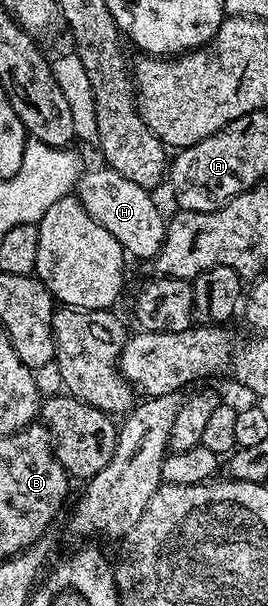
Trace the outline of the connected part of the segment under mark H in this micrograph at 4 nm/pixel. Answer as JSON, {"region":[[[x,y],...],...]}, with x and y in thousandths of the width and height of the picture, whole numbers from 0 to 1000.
{"region":[[[396,277],[373,281],[332,279],[295,289],[287,302],[287,325],[299,337],[317,343],[317,350],[347,360],[347,363],[377,370],[377,376],[392,376],[392,383],[407,383],[407,389],[422,389],[422,396],[437,396],[437,403],[451,403],[463,414],[478,421],[489,419],[504,426],[575,427],[590,419],[601,403],[616,396],[616,383],[623,381],[623,366],[616,353],[578,342],[567,315],[526,310],[526,304],[496,304],[496,297],[466,297],[466,290],[451,290],[451,284],[422,284]]]}

